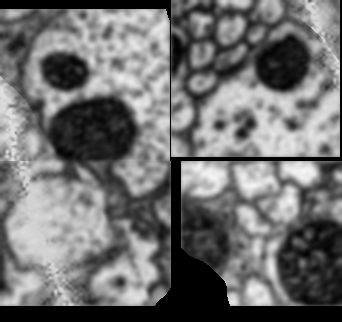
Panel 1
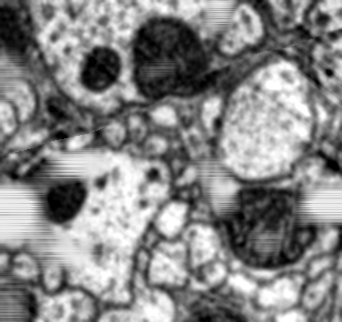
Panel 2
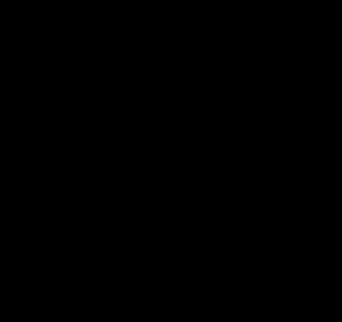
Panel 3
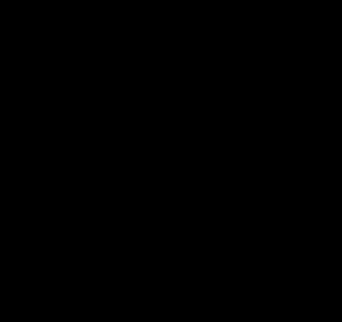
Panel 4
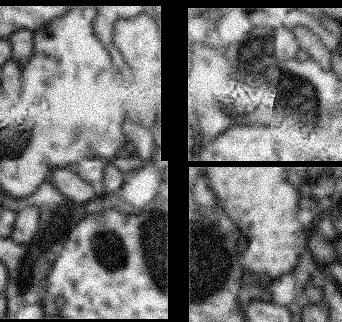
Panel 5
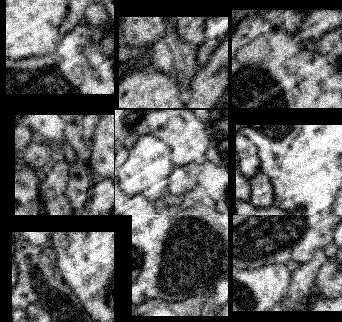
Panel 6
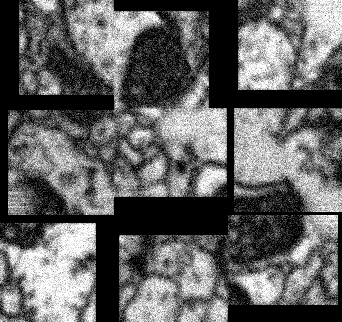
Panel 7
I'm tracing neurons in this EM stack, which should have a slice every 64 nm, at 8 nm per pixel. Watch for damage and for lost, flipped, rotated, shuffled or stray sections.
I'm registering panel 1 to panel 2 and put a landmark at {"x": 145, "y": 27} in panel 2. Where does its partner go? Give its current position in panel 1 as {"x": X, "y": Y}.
{"x": 118, "y": 101}

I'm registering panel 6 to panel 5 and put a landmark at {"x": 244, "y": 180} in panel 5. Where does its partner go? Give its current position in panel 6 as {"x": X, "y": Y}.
{"x": 10, "y": 6}

